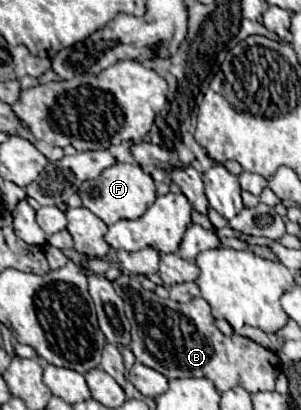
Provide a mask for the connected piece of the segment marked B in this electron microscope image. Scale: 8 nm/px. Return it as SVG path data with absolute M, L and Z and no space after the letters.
M119 274L113 280L113 286L125 302L125 314L131 322L131 350L141 364L167 378L211 378L219 392L235 386L245 388L249 394L275 390L275 380L281 372L279 356L251 338L223 334L215 326L211 306L201 296L187 304L159 298L155 292L145 290L139 280L129 274Z

